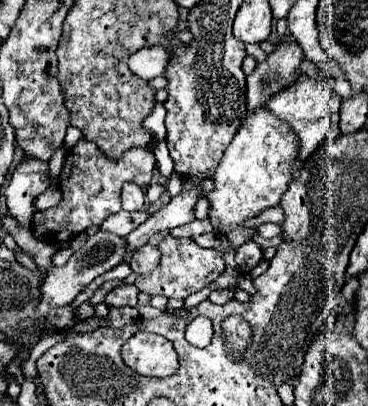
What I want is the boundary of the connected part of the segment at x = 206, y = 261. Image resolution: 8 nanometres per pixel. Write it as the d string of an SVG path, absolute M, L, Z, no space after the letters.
M164 237L158 247L162 251L162 259L160 259L158 269L148 275L138 275L138 279L136 279L136 287L148 295L186 299L190 293L200 291L206 283L212 283L226 269L222 253L218 253L214 249L204 249L204 247L196 245L192 239Z

